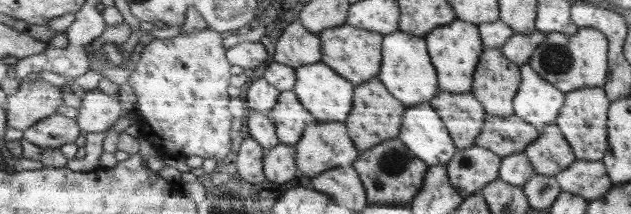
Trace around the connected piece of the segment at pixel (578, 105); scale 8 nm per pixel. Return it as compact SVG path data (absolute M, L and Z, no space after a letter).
M584 88L569 93L569 103L565 103L565 111L561 111L561 119L555 124L572 146L576 159L589 161L602 160L607 153L608 141L608 109L610 99L603 88Z

